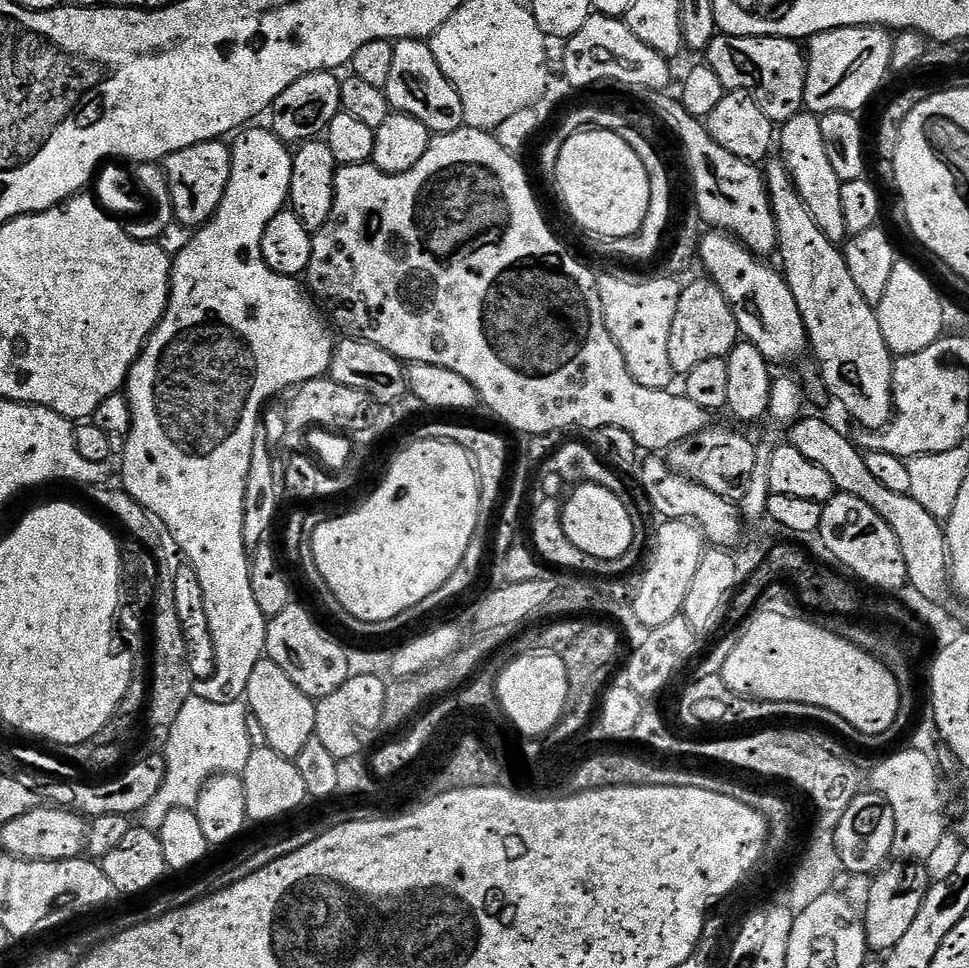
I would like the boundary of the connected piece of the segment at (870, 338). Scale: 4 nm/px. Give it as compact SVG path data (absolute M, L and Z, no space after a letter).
M779 158L767 161L763 169L764 184L767 188L769 205L772 207L776 223L776 243L778 255L784 263L782 275L790 286L790 294L794 294L794 302L798 302L798 310L802 314L804 328L808 331L810 352L816 355L820 363L820 376L828 387L828 392L857 420L864 430L883 430L892 418L892 366L894 357L886 346L886 338L882 338L882 326L878 326L878 318L873 305L862 298L854 278L850 278L850 270L846 270L843 251L822 234L818 222L810 218L810 210L802 202L798 190L794 186L788 167Z

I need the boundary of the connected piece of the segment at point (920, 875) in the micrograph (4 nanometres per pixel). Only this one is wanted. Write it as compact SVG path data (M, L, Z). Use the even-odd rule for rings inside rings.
M892 862L875 873L874 881L868 888L868 901L862 906L865 941L869 949L887 950L898 946L906 930L914 923L930 887L928 864L924 862Z

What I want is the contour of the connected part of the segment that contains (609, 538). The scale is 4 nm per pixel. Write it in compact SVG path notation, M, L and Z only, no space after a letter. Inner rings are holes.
M577 483L576 488L568 496L568 501L563 501L562 511L560 513L560 522L564 527L564 534L570 542L582 550L586 554L590 554L599 560L613 560L614 558L622 558L622 554L626 554L626 550L630 550L630 546L634 544L634 526L632 525L632 512L629 505L625 501L618 498L618 494L610 494L610 490L606 490L597 484Z

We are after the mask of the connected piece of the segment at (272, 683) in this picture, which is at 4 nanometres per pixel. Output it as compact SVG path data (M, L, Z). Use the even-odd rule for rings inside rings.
M262 658L254 671L250 673L250 682L246 693L246 704L250 712L258 718L265 731L267 747L274 749L278 754L294 758L310 742L316 734L316 706L317 701L311 700L290 678L282 666L273 660Z

